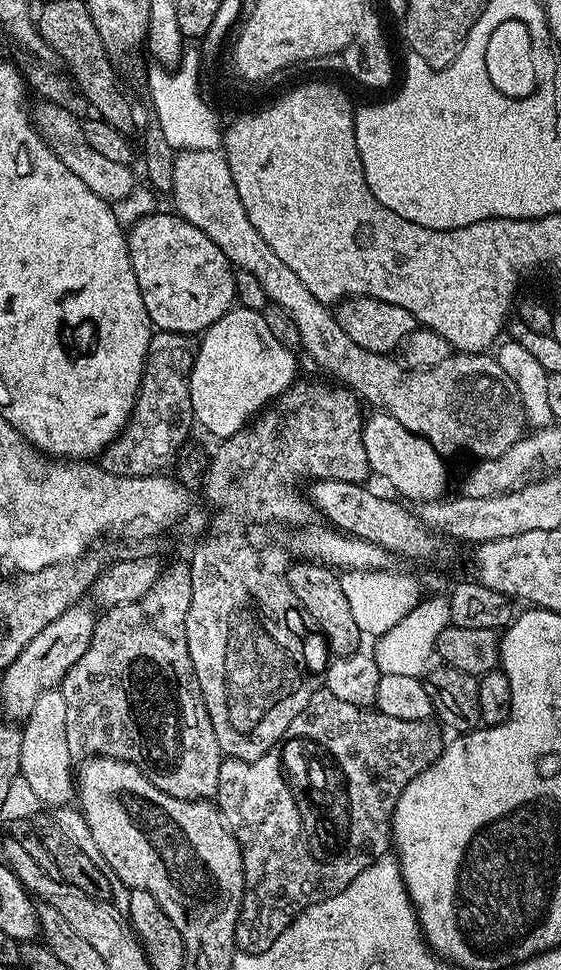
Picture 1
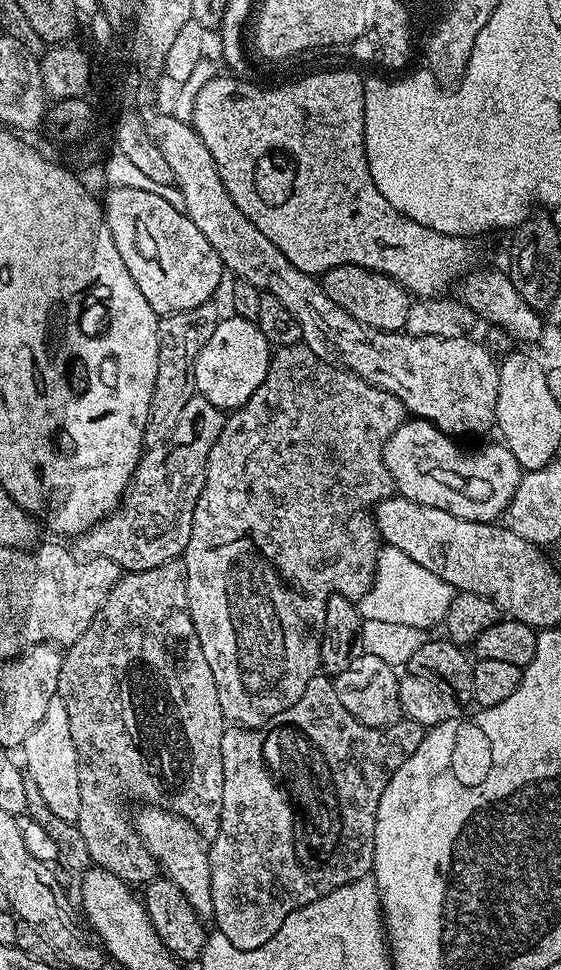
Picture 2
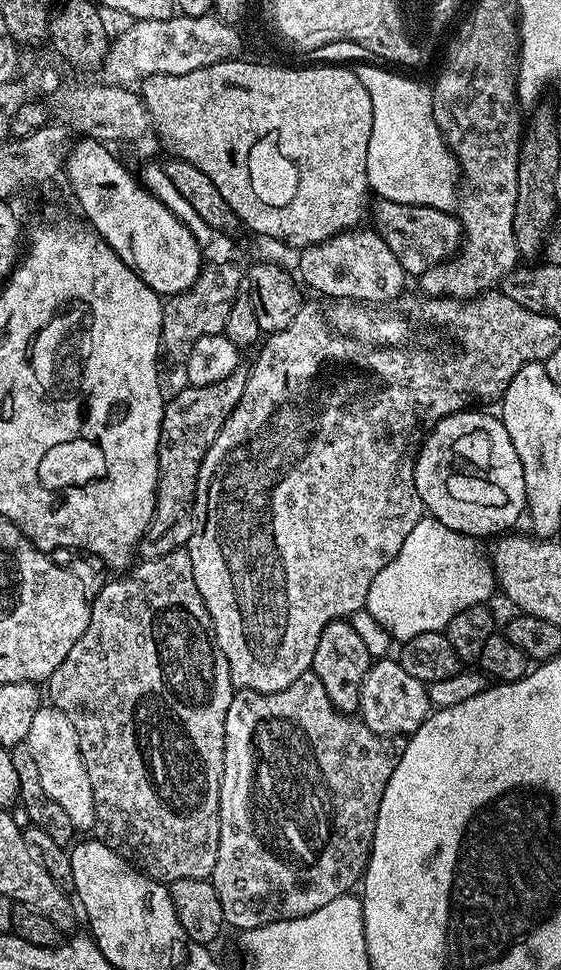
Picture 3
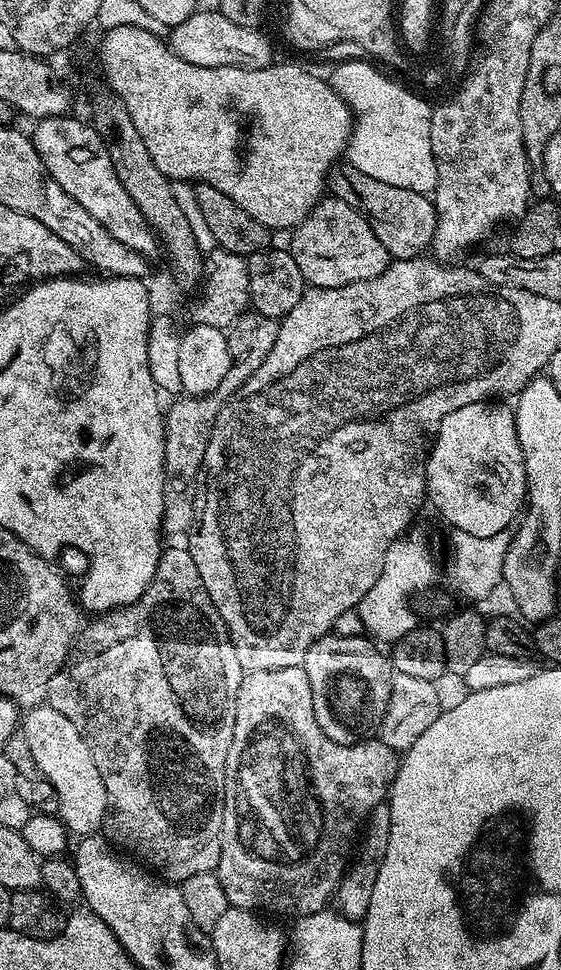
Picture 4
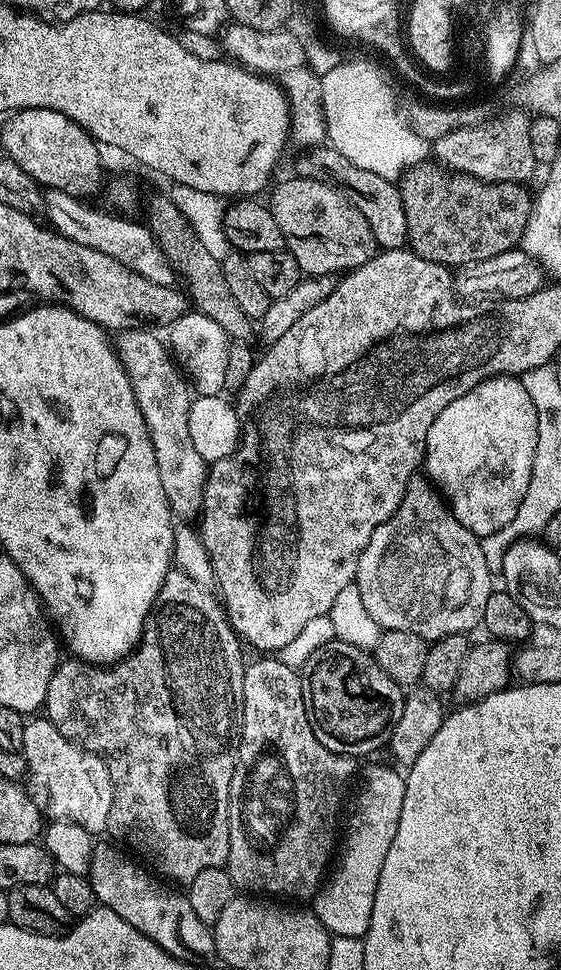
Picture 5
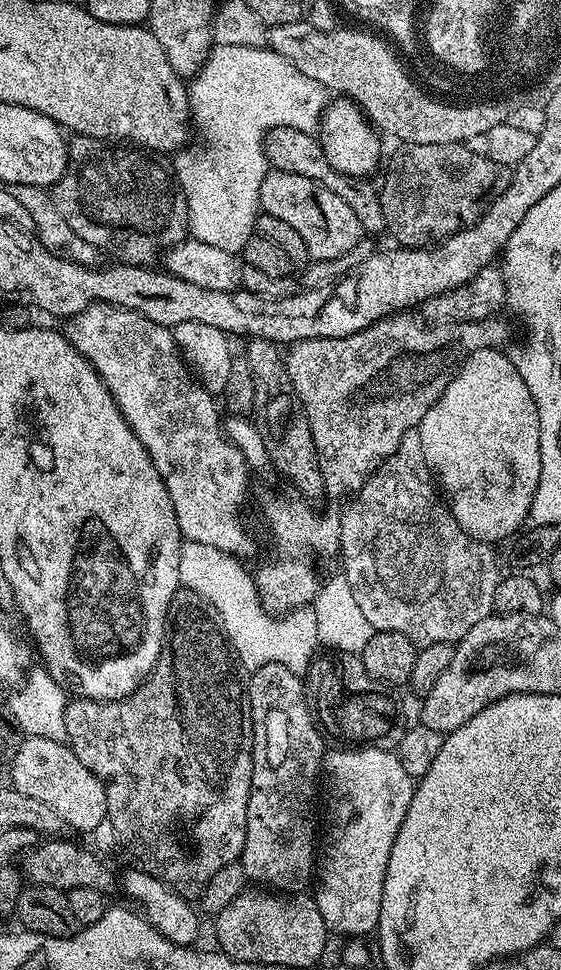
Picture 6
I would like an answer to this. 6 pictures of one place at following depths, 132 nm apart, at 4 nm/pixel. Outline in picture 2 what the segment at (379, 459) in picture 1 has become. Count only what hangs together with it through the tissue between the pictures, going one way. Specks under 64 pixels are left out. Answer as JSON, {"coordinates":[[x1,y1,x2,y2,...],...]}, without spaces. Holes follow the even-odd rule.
{"coordinates":[[405,419,404,424,398,426,398,430,394,430,384,447,386,470,390,470,395,491,407,500,446,510,458,518,477,520,483,524,499,521,510,498,514,498,514,490,518,490,518,482,522,475,520,464,514,458,514,454,510,454,510,450,500,442,484,444,481,448,459,448,456,444,459,443,453,437,438,430,428,420]]}

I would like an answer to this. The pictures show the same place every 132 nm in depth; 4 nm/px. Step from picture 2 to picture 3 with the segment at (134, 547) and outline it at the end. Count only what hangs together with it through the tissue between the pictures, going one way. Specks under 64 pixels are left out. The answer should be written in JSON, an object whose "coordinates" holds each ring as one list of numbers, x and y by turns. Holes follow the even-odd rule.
{"coordinates":[[241,366,234,374,226,374,222,382,197,388,184,386,173,400,171,397,165,403,158,446,156,505,138,549,143,559,162,558,162,554,170,554,187,545,196,525,196,487,206,450,210,450,214,438,218,438,234,406,238,406,247,381,248,368]]}

